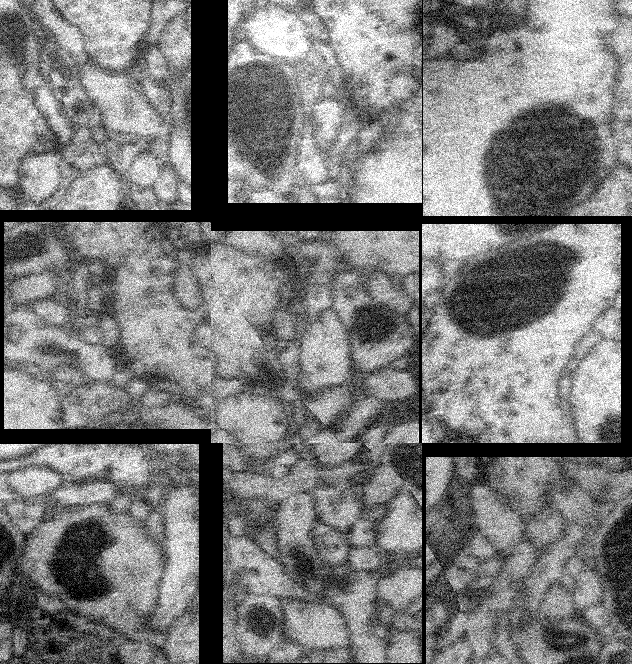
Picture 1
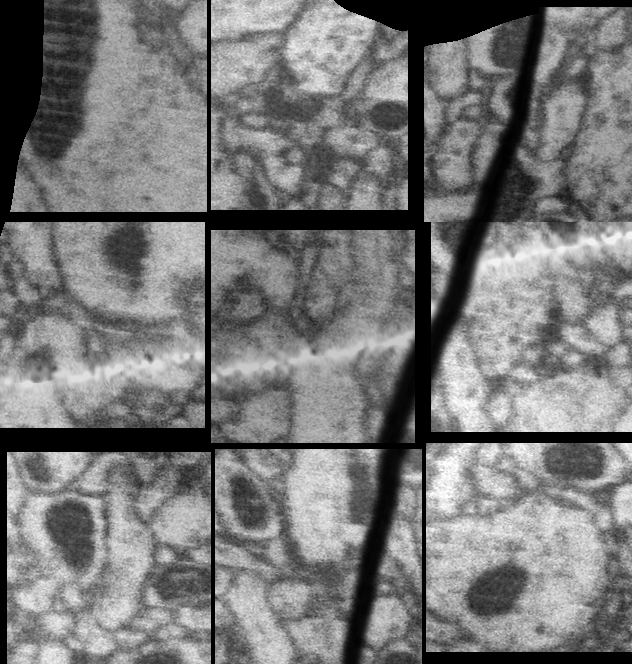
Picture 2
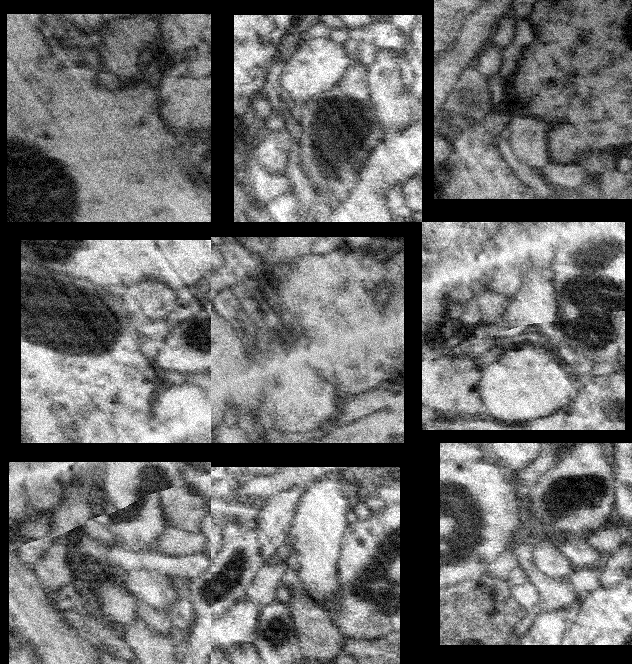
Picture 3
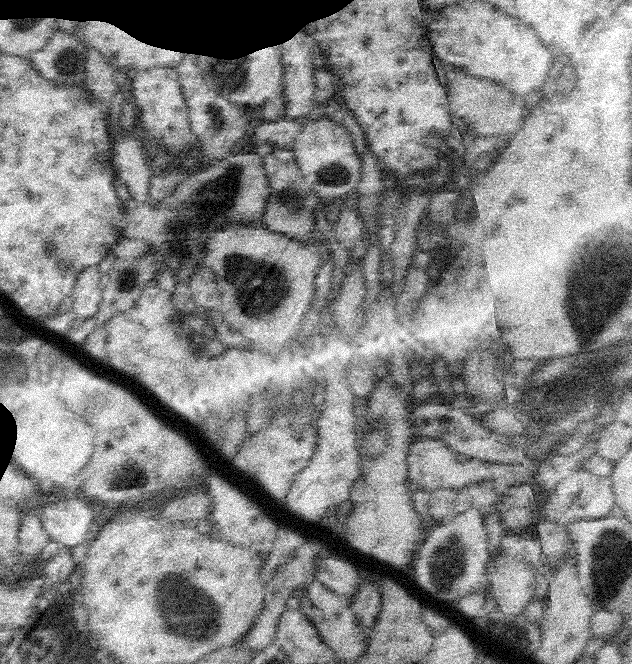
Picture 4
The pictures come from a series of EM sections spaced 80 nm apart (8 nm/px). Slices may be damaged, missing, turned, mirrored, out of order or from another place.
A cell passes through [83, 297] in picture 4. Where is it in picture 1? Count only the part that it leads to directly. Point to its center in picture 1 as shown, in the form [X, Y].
[40, 175]

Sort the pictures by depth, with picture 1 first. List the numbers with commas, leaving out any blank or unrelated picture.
1, 3, 4, 2

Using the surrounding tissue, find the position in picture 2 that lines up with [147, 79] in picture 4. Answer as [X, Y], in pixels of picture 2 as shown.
[554, 44]

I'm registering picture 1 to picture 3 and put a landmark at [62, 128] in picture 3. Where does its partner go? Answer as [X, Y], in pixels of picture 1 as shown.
[502, 97]

